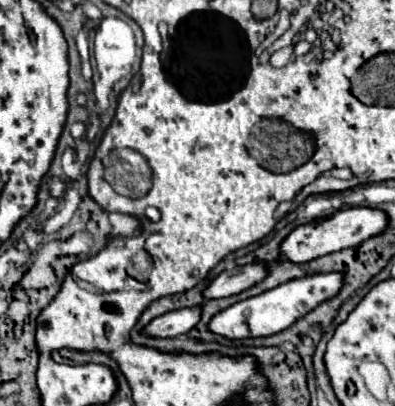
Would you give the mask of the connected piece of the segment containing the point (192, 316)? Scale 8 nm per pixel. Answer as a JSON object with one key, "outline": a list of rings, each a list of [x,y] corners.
{"outline":[[[177,309],[149,321],[141,333],[147,337],[177,337],[187,333],[199,321],[199,309]]]}

